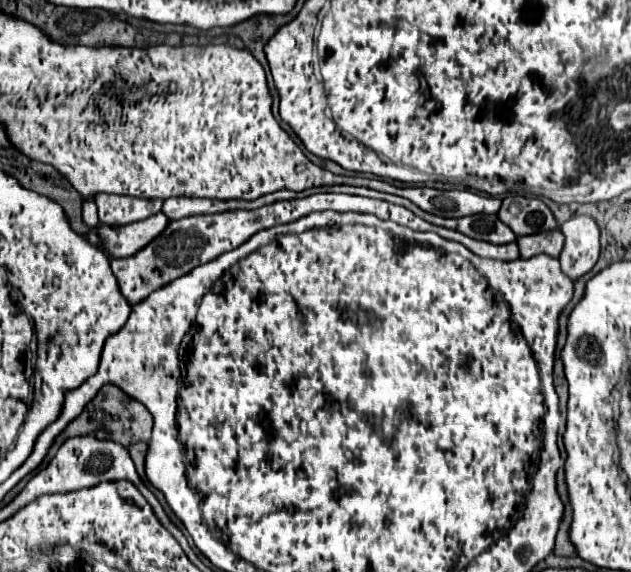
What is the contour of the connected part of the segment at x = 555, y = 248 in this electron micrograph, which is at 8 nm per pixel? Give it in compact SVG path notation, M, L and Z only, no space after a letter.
M557 228L551 232L521 236L521 238L517 238L517 244L521 248L521 258L531 258L537 254L549 254L549 256L557 258L561 254L565 238L563 238L563 232Z

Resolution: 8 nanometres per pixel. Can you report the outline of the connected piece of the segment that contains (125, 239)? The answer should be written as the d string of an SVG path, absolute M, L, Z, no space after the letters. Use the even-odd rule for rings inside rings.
M159 212L147 220L125 224L125 226L101 226L99 234L103 238L103 250L109 258L129 258L135 256L145 244L159 236L169 224L169 218Z

